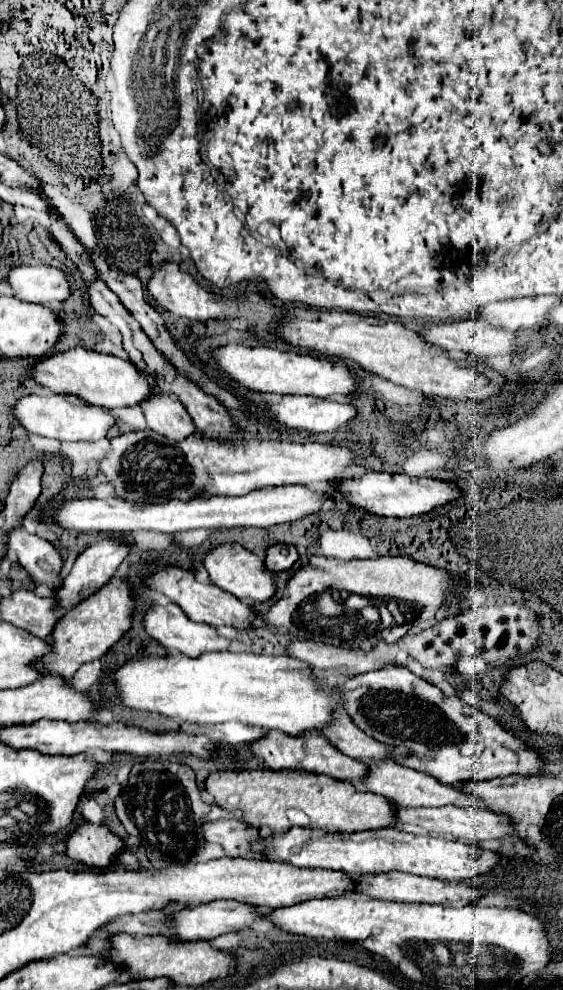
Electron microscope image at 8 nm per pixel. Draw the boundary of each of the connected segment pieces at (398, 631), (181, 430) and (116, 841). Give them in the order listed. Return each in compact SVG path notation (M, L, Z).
M406 623L404 625L400 625L400 627L390 627L390 629L384 629L382 633L380 633L380 637L384 639L384 641L398 641L400 637L404 637L406 635Z
M166 393L154 395L152 399L148 397L142 403L142 411L146 415L148 427L172 441L184 441L196 433L196 425L192 417L188 417L184 405Z
M84 823L66 839L66 855L78 863L106 869L124 849L124 841L106 825Z

